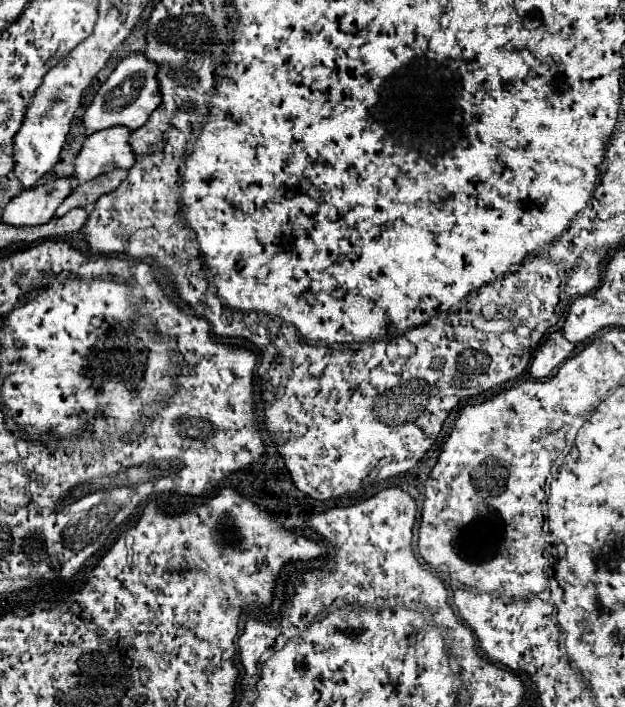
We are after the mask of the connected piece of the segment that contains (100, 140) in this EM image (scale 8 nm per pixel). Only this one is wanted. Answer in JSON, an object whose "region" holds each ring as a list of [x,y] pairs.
{"region":[[[116,125],[112,129],[102,129],[88,135],[82,151],[76,157],[76,181],[86,183],[116,167],[130,169],[138,159],[130,145],[130,135],[132,129],[124,125]]]}

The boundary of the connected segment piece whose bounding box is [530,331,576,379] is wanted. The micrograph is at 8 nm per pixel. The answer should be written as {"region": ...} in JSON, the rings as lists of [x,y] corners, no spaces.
{"region":[[[562,331],[550,333],[548,341],[536,349],[532,365],[530,365],[530,373],[536,379],[544,379],[544,377],[552,375],[556,371],[556,367],[560,367],[574,349],[576,349],[576,345],[572,345],[568,339],[564,339]]]}

